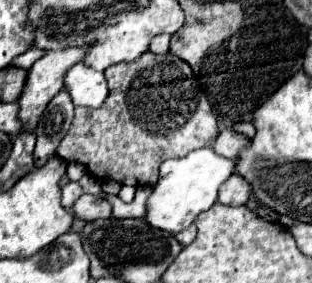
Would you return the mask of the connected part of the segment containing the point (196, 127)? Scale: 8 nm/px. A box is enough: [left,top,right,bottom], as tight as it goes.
[57,52,219,186]

